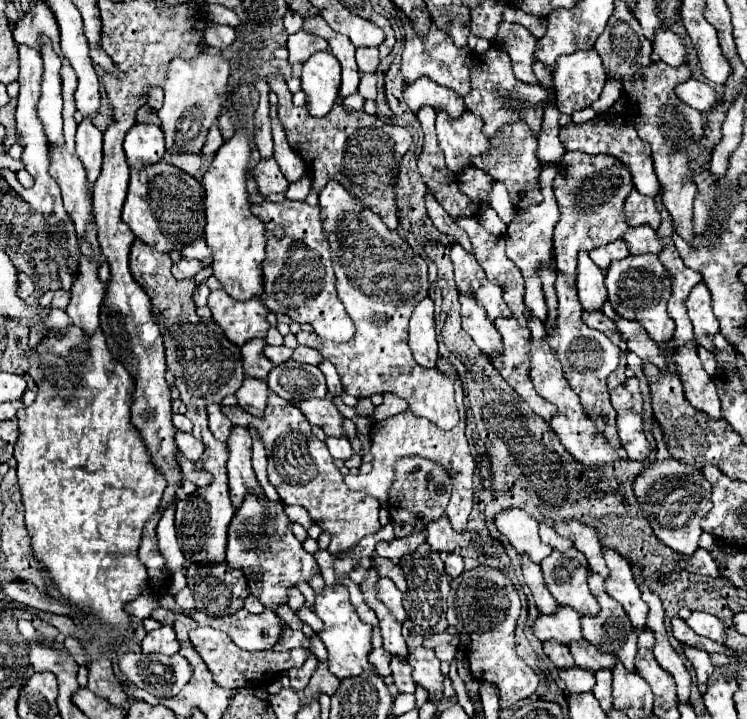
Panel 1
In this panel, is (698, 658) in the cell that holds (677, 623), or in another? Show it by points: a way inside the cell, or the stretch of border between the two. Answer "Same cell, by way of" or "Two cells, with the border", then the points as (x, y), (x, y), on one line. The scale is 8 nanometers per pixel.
Two cells, with the border (684, 645), (700, 648), (700, 650), (705, 650), (707, 653), (709, 653)

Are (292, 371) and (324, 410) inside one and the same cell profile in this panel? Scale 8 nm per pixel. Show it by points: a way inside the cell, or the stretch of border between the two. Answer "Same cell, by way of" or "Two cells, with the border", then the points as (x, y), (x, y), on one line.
Two cells, with the border (297, 405), (298, 402), (301, 402), (305, 399), (310, 399), (313, 397), (328, 397)

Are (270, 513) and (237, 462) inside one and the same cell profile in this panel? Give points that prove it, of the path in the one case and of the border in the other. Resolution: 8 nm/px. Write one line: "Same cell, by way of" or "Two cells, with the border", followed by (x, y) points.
Two cells, with the border (235, 509), (242, 506), (249, 493), (255, 494), (257, 497), (265, 495)

